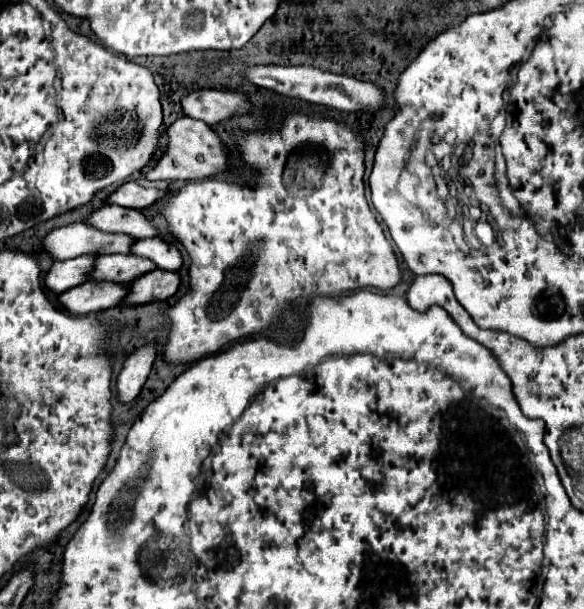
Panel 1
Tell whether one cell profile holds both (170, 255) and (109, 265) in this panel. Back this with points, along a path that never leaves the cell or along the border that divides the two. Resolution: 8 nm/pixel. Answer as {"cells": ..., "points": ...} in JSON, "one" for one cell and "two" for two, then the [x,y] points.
{"cells":"two","points":[[130,253],[131,255],[143,256],[145,259],[153,260],[155,262],[155,267]]}

